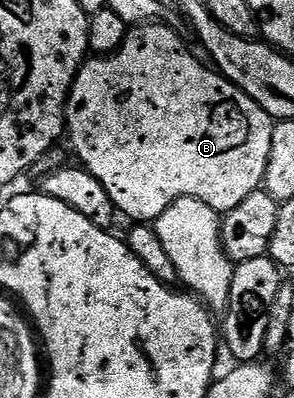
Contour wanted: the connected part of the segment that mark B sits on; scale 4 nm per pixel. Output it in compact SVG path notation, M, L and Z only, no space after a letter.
M151 20L145 24L135 25L125 31L122 45L117 50L107 53L105 56L90 56L78 69L74 77L74 83L70 89L70 97L66 99L66 128L65 137L70 137L70 146L74 154L79 158L81 169L87 170L100 184L104 184L104 192L112 196L115 211L127 214L134 218L135 223L153 223L172 203L181 198L195 198L212 209L225 212L236 208L236 204L244 204L252 192L256 192L266 181L266 169L272 152L272 132L276 125L275 119L270 117L256 100L252 100L236 84L232 84L211 68L205 61L201 62L192 51L186 47L186 42L170 26L157 26L157 21Z

